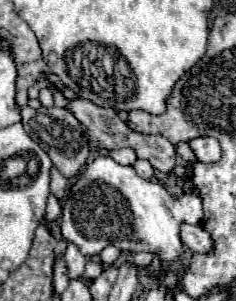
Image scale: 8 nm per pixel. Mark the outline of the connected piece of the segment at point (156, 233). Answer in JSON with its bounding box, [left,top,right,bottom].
[62,156,202,262]

